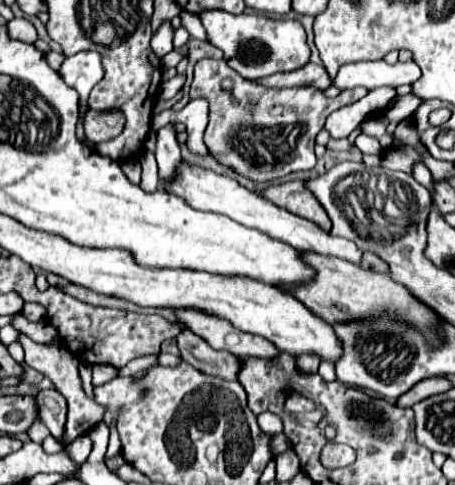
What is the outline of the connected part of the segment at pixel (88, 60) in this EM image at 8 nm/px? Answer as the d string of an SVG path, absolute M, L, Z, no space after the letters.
M78 52L64 60L62 64L62 80L80 94L80 122L78 122L78 138L84 140L82 116L90 110L88 96L90 90L102 80L102 64L98 52Z

